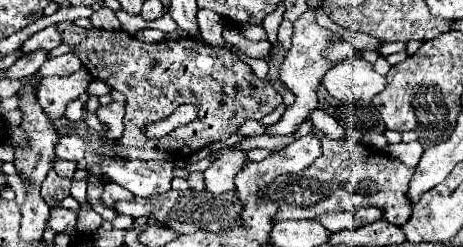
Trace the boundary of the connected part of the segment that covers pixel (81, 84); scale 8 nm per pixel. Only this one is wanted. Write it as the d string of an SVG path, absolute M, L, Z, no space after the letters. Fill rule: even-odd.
M81 69L69 77L43 77L37 89L37 99L51 123L65 117L67 105L87 91L89 81L91 75L87 69Z

